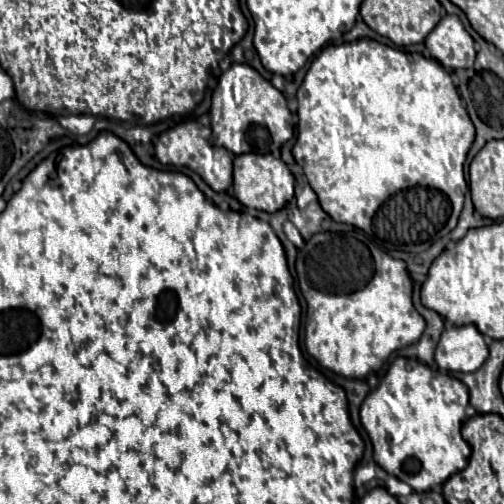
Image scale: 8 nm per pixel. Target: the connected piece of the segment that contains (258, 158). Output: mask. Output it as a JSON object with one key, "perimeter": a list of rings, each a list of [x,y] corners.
{"perimeter":[[[243,153],[233,159],[233,187],[235,197],[245,205],[261,211],[279,211],[283,205],[287,205],[293,199],[293,185],[295,179],[289,171],[289,167],[275,159],[271,153],[259,155],[259,153]]]}

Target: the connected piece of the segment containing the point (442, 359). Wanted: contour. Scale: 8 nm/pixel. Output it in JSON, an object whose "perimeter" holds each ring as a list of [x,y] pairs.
{"perimeter":[[[451,325],[441,333],[435,361],[443,371],[471,373],[489,356],[488,345],[475,325]]]}

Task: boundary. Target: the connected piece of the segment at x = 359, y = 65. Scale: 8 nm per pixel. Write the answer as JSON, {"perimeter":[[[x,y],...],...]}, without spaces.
{"perimeter":[[[359,39],[353,43],[341,43],[341,45],[327,45],[311,63],[299,91],[299,123],[297,123],[297,141],[293,145],[293,157],[297,165],[301,165],[309,185],[319,197],[319,203],[325,213],[329,213],[335,221],[355,225],[357,229],[365,231],[369,237],[375,237],[377,245],[385,251],[409,251],[409,253],[421,253],[431,247],[433,241],[445,237],[449,231],[455,229],[459,213],[463,209],[463,199],[467,191],[465,183],[464,163],[469,153],[469,147],[475,139],[475,127],[461,103],[461,97],[457,93],[457,87],[453,85],[451,75],[441,67],[441,63],[433,57],[423,57],[421,53],[405,53],[401,49],[383,45],[373,39]]]}

